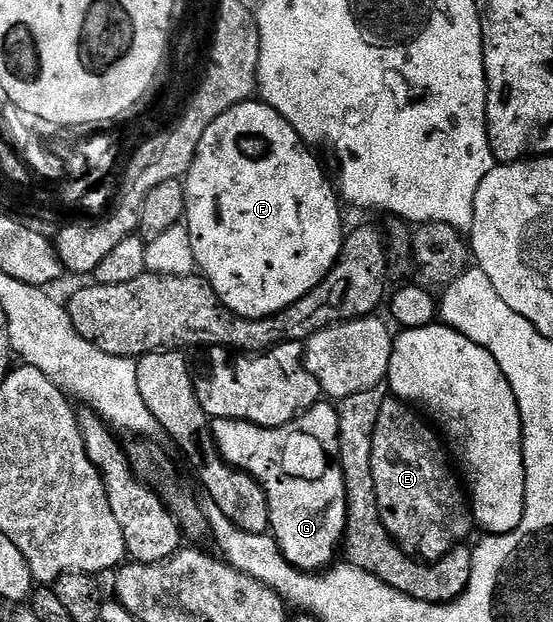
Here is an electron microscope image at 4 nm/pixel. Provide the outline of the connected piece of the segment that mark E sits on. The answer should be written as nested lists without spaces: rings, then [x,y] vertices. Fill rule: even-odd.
[[[389,395],[385,403],[381,403],[381,415],[377,415],[373,431],[373,487],[377,487],[377,507],[381,511],[381,523],[385,523],[385,531],[389,531],[389,535],[409,556],[424,563],[439,561],[452,549],[462,546],[466,542],[463,540],[473,530],[468,494],[449,460],[440,434],[412,406],[394,395]]]

